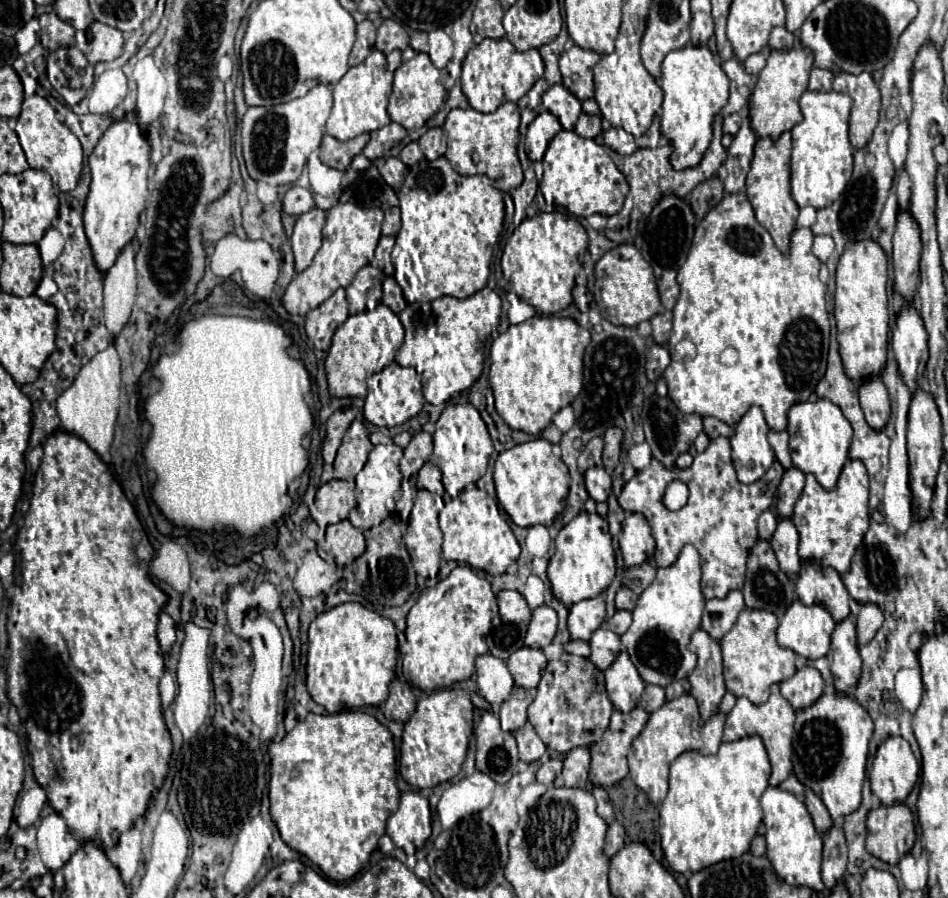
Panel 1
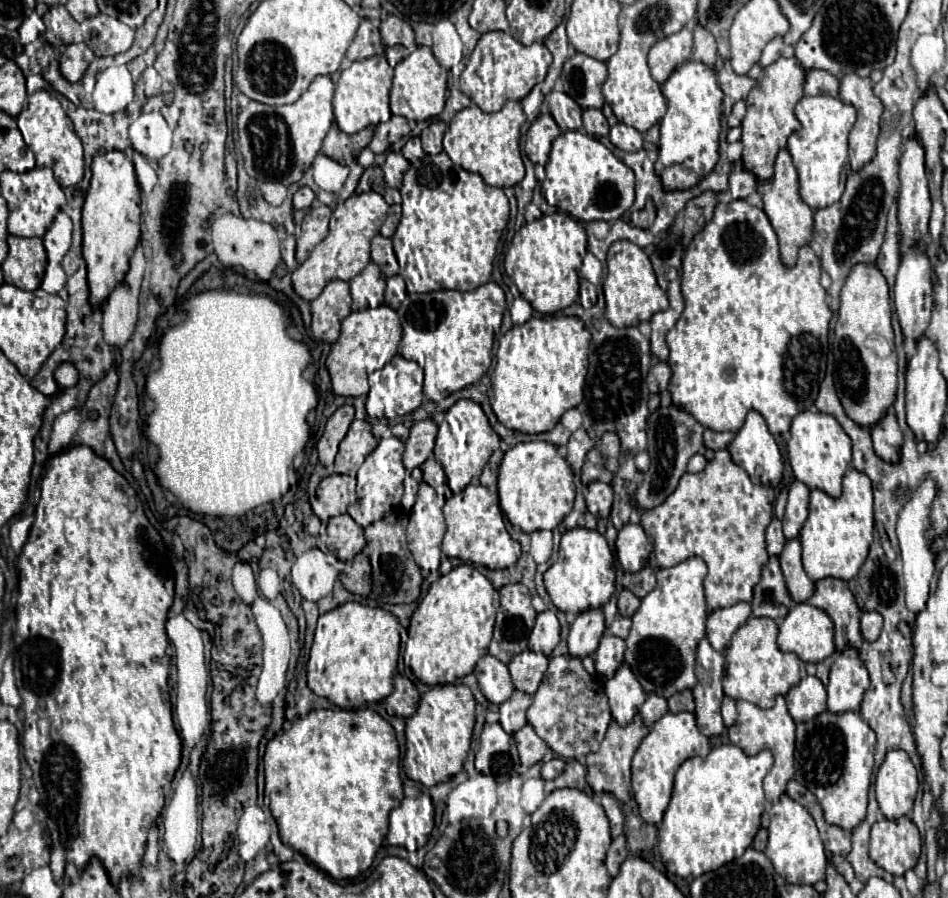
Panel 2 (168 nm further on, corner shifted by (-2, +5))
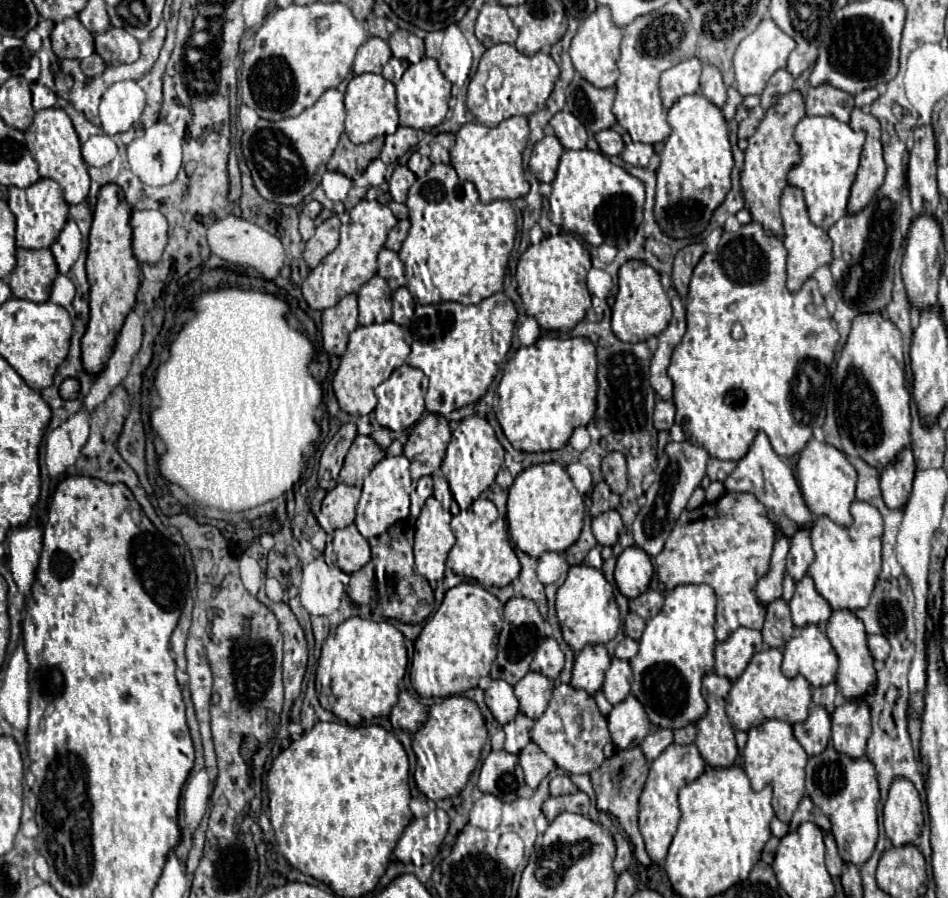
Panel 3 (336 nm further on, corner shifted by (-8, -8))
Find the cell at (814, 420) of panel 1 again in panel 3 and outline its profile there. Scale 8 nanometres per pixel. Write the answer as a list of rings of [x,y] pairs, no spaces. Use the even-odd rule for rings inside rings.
[[[810,439],[808,445],[804,447],[804,451],[800,453],[796,471],[798,471],[802,495],[806,499],[808,509],[812,511],[812,515],[816,515],[816,517],[824,515],[840,527],[852,525],[850,505],[856,499],[856,495],[854,495],[856,493],[856,469],[848,463],[844,453],[840,453],[836,447],[832,447],[828,443],[818,443],[818,441]]]

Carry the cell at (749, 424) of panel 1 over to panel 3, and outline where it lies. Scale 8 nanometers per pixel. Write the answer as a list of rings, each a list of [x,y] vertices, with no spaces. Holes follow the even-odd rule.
[[[764,433],[756,435],[750,451],[738,461],[732,475],[724,481],[724,489],[726,489],[726,493],[752,493],[766,507],[768,519],[776,525],[776,531],[780,535],[786,535],[788,539],[792,539],[792,535],[796,531],[812,529],[812,525],[814,525],[814,517],[804,503],[804,497],[800,493],[792,467],[786,465],[774,453],[774,449]]]

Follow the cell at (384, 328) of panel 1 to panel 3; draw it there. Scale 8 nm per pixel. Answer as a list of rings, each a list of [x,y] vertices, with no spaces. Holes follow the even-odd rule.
[[[392,321],[372,323],[368,327],[358,327],[356,331],[352,331],[348,349],[340,357],[340,367],[332,381],[340,409],[350,415],[368,415],[376,407],[374,387],[386,381],[396,367],[404,365],[408,355],[410,347],[404,341],[404,331]]]

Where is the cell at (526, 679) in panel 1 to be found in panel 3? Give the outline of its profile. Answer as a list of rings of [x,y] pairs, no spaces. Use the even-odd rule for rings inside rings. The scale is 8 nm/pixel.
[[[526,673],[516,685],[514,695],[520,701],[520,713],[530,719],[538,719],[552,697],[552,681],[540,673]]]

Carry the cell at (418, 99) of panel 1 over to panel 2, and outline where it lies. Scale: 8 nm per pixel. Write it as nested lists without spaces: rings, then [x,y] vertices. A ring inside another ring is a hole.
[[[418,46],[408,58],[396,64],[394,82],[390,90],[390,110],[392,114],[404,116],[414,122],[424,122],[438,116],[446,102],[446,70],[436,62],[428,46]]]

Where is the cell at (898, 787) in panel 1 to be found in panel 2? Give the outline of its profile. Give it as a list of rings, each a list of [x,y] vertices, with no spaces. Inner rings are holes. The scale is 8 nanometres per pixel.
[[[890,750],[876,772],[876,800],[886,818],[900,818],[912,810],[918,792],[918,772],[904,750]]]

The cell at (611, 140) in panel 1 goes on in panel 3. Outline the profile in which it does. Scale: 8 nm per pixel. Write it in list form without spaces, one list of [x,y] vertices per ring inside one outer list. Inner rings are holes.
[[[628,143],[622,151],[622,159],[630,165],[640,165],[640,167],[648,167],[650,157],[654,155],[652,145],[646,143]]]

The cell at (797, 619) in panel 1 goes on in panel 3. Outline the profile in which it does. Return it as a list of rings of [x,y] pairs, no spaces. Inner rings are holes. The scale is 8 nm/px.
[[[806,625],[784,647],[782,673],[794,677],[796,673],[806,677],[812,687],[828,685],[836,679],[838,657],[830,645],[826,633],[816,625]]]

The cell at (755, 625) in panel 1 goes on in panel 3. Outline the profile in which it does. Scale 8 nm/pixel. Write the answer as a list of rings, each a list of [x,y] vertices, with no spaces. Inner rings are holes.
[[[764,649],[752,657],[742,677],[738,677],[732,683],[726,703],[726,713],[736,731],[748,731],[752,727],[762,725],[768,719],[780,719],[790,725],[804,723],[812,705],[810,683],[802,675],[788,679],[780,671],[780,665],[782,665],[782,653],[778,649]]]

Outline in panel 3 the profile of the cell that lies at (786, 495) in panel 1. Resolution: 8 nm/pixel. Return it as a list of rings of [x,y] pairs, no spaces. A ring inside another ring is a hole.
[[[800,529],[790,541],[790,553],[788,553],[788,575],[794,581],[800,581],[806,573],[810,563],[814,561],[814,551],[810,545],[810,531]]]

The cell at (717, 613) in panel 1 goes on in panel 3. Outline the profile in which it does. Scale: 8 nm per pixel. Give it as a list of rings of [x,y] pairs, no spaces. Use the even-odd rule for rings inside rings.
[[[740,627],[724,643],[716,645],[714,671],[722,677],[728,677],[730,681],[736,681],[748,667],[750,659],[764,649],[766,647],[758,631]]]

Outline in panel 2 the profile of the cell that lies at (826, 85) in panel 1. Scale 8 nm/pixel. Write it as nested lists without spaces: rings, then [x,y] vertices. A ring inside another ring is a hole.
[[[808,70],[806,72],[806,86],[804,92],[814,94],[834,94],[838,96],[838,78],[826,70]]]

